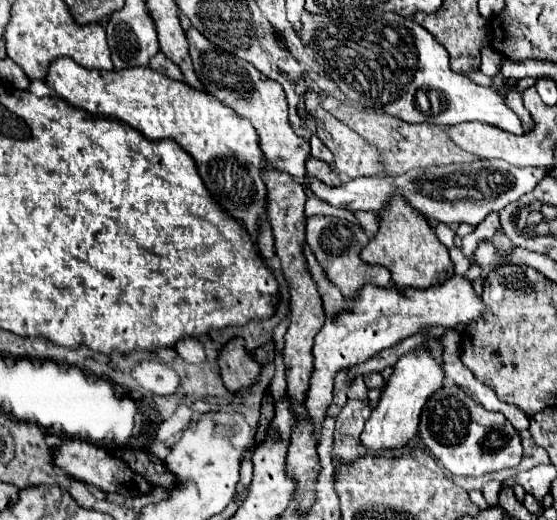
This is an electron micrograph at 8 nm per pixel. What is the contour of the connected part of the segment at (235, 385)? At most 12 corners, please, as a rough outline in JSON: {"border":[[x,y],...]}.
{"border":[[235,337],[219,353],[225,387],[237,391],[257,381],[261,365]]}

